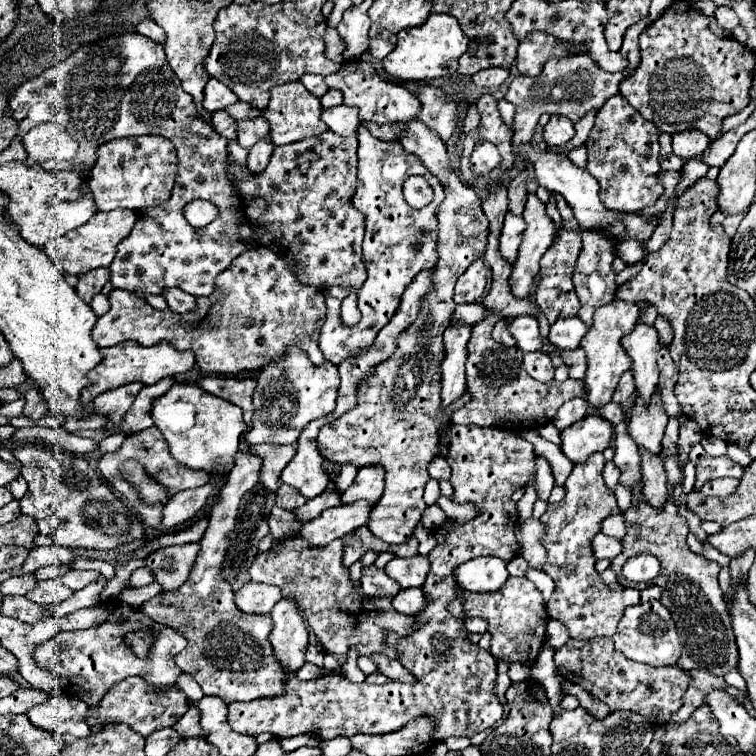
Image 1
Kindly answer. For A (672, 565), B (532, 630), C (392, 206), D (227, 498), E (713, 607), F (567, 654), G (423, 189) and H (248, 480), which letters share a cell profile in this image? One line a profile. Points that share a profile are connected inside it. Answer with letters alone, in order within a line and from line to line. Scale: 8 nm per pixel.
A E
B
C
D H
F
G

